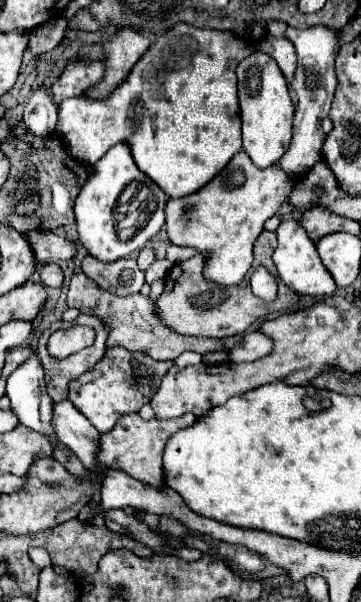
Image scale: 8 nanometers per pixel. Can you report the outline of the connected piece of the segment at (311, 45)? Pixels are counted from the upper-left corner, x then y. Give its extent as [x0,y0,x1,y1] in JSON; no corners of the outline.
[280,27,340,179]

